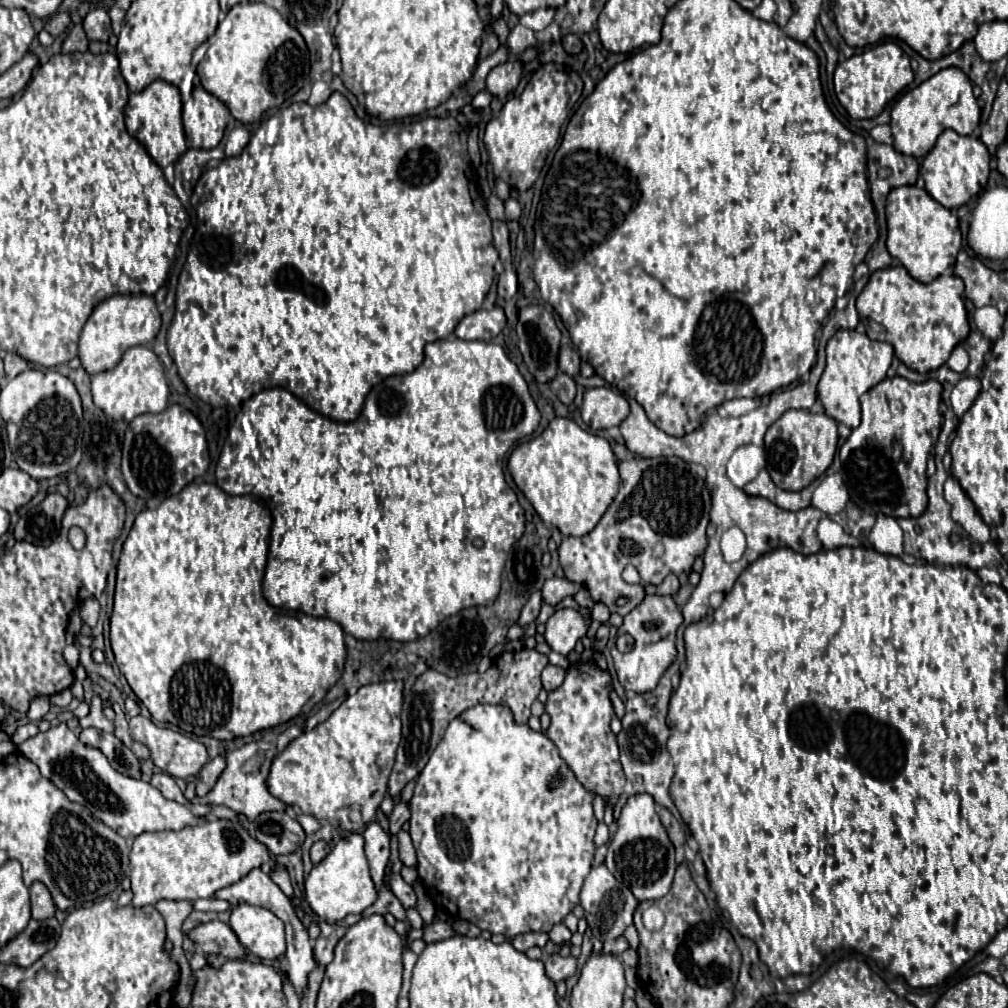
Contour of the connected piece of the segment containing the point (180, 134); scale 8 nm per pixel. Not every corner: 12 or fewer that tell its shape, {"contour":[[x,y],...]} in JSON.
{"contour":[[178,87],[130,93],[126,129],[162,169],[188,149]]}

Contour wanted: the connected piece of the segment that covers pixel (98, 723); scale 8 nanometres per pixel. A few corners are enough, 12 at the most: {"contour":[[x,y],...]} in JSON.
{"contour":[[92,695],[90,713],[80,719],[82,727],[112,733],[114,723],[102,715],[102,699]]}

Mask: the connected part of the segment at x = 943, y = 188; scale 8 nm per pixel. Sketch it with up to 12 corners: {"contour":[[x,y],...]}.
{"contour":[[948,129],[920,175],[946,209],[986,187],[988,149]]}

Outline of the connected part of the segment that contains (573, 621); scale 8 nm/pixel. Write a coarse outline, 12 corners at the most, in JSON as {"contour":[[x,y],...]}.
{"contour":[[558,609],[544,639],[552,651],[568,655],[586,635],[576,609]]}

